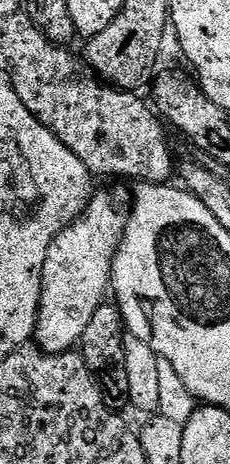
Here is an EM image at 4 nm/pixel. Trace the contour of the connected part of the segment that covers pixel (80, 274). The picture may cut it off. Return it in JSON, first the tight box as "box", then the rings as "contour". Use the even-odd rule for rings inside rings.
{"box":[35,187,130,355],"contour":[[[116,187],[113,191],[97,190],[93,194],[88,208],[75,219],[70,226],[59,231],[56,239],[46,253],[46,261],[42,269],[42,293],[40,308],[36,318],[35,346],[46,353],[57,355],[63,351],[73,350],[79,344],[82,333],[86,333],[86,325],[94,318],[94,313],[105,302],[104,294],[109,294],[112,281],[112,261],[120,249],[120,240],[124,237],[124,227],[130,214],[130,191],[124,187]]]}

